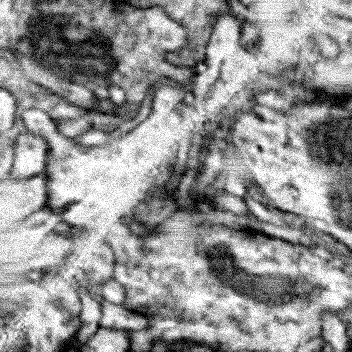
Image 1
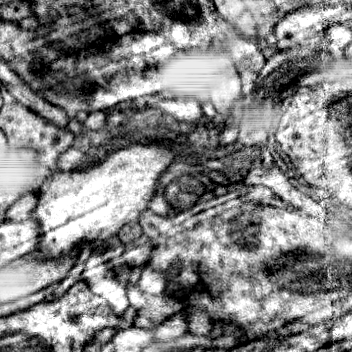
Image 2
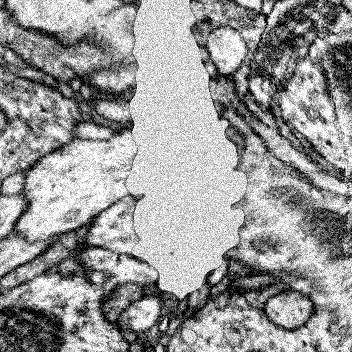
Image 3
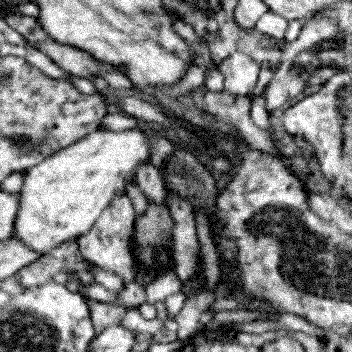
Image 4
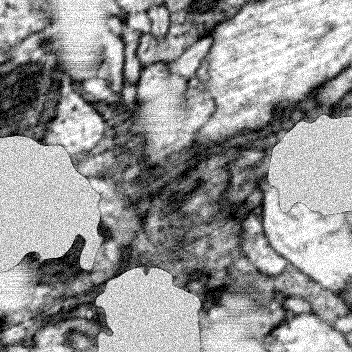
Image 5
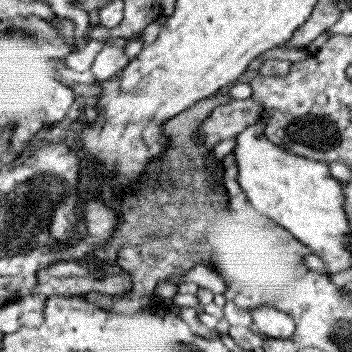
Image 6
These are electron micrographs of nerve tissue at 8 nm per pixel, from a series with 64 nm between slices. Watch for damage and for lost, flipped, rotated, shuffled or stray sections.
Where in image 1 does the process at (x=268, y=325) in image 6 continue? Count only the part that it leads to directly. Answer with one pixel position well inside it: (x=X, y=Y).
(x=107, y=343)

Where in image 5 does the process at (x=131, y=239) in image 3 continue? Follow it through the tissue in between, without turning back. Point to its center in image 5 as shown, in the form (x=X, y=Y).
(x=253, y=240)

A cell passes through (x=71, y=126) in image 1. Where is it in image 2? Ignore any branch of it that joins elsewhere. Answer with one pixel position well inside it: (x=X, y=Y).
(x=69, y=161)

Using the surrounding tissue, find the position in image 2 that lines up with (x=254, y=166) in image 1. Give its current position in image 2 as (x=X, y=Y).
(x=293, y=152)

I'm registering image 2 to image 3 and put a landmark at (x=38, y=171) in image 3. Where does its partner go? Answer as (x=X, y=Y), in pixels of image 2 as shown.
(x=36, y=205)

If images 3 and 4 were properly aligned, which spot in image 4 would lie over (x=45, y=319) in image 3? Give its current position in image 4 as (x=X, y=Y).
(x=53, y=323)

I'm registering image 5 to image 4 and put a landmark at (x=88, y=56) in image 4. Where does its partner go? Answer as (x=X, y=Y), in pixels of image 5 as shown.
(x=306, y=86)

